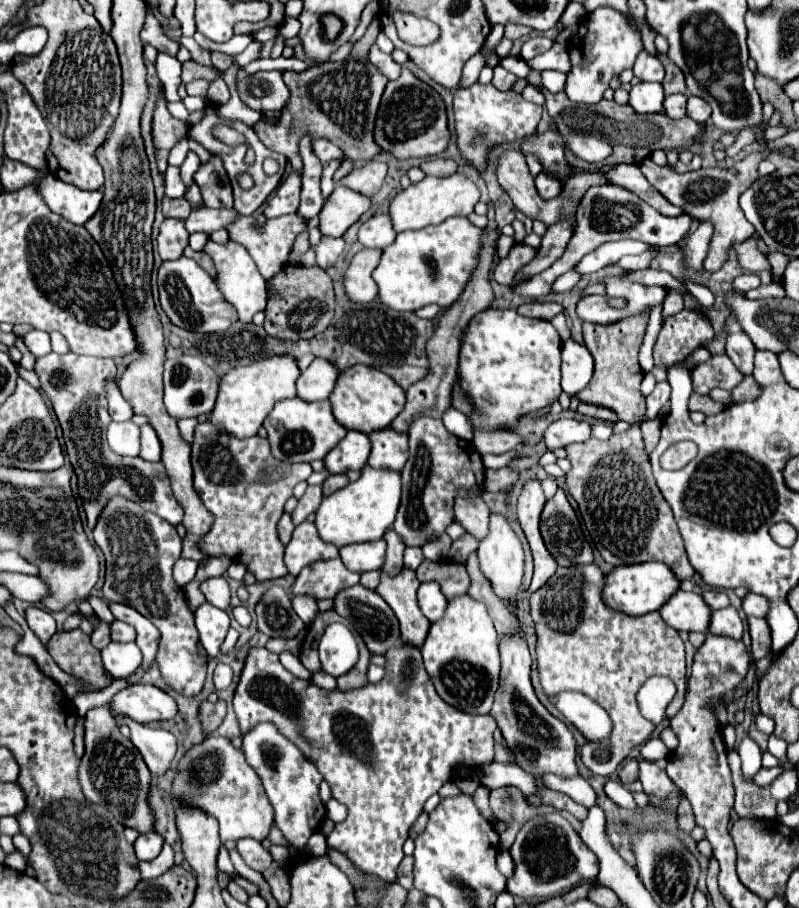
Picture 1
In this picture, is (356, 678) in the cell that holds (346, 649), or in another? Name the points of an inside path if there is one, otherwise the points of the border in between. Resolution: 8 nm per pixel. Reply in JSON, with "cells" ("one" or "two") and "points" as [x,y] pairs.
{"cells":"two","points":[[337,679],[351,671],[359,660],[359,647],[357,646],[354,631]]}

